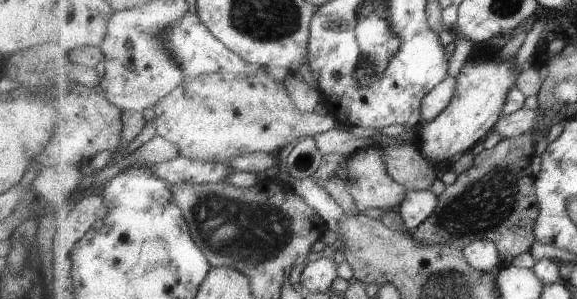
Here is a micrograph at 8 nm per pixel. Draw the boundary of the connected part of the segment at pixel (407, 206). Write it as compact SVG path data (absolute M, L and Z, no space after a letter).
M430 189L411 190L408 193L408 198L399 207L399 211L403 214L410 232L423 225L435 213L439 202L440 197Z

